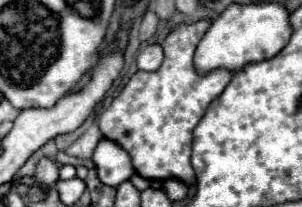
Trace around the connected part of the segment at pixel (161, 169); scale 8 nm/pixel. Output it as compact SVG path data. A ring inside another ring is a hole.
M210 19L182 23L164 39L164 61L158 71L136 71L112 105L100 115L98 125L106 139L118 143L132 159L136 173L144 179L180 179L186 185L196 183L190 165L192 131L202 119L206 107L216 99L232 79L232 71L214 69L200 75L194 69L194 51L210 27Z

